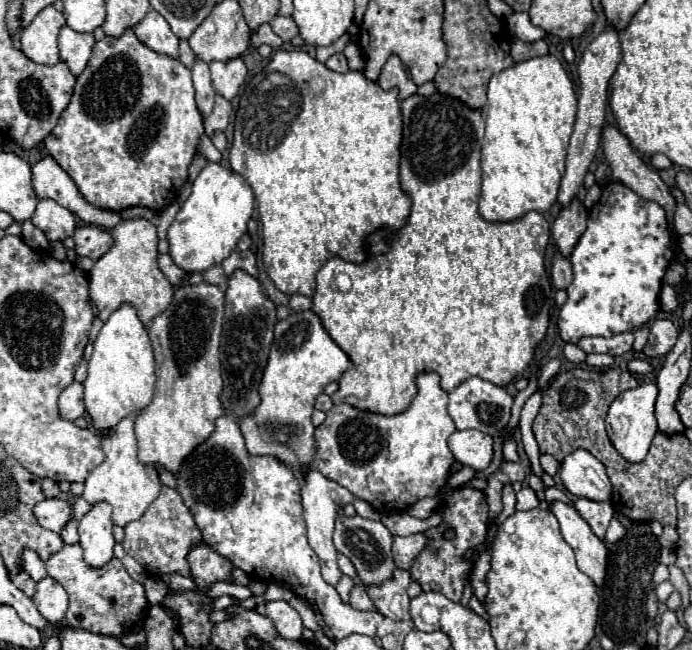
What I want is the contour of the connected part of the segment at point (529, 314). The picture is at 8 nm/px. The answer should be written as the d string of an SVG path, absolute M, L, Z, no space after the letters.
M434 92L432 96L420 96L412 94L406 100L400 102L402 108L402 118L404 118L404 138L402 138L402 158L400 158L400 182L402 190L410 194L412 198L412 208L406 224L400 230L376 230L366 236L368 244L368 258L362 264L352 264L346 262L338 256L330 258L320 272L316 274L316 294L314 294L314 306L312 310L320 316L326 332L334 338L334 342L350 356L354 366L342 374L338 380L340 388L332 396L332 402L348 402L358 408L366 408L370 412L378 414L400 414L408 408L410 400L416 396L416 376L426 370L434 370L442 378L442 388L446 392L452 392L458 384L472 376L480 376L496 386L506 386L512 382L524 368L530 364L534 356L536 344L546 336L548 328L548 306L550 306L550 296L552 288L546 276L546 266L544 266L544 252L550 240L550 224L540 212L528 212L518 220L512 222L488 222L478 214L478 196L480 196L480 146L484 140L484 118L482 112L476 108L470 108L462 100Z

